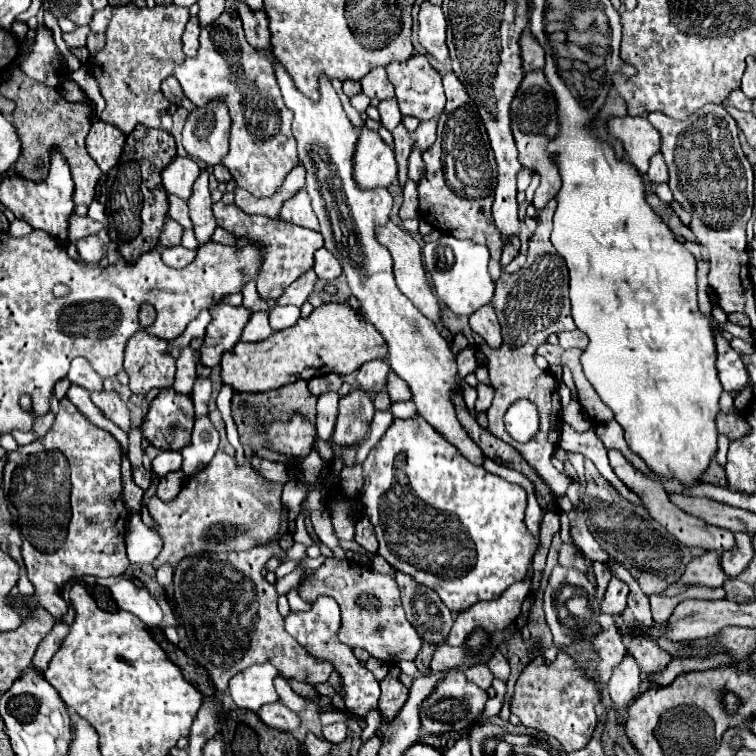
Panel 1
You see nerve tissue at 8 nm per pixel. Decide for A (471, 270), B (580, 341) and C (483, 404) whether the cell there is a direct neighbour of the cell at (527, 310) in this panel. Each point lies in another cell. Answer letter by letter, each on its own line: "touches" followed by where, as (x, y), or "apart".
A: touches (493, 292)
B: touches (566, 330)
C: touches (493, 397)

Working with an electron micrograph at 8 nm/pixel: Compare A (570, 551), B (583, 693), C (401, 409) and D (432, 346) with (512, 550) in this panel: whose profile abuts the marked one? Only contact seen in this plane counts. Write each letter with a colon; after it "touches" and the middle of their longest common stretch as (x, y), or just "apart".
A: apart
B: apart
C: touches (406, 418)
D: touches (448, 441)

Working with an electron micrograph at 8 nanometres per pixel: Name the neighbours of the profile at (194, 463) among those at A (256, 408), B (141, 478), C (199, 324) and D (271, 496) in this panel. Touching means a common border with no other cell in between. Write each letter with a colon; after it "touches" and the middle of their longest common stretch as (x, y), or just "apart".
A: apart
B: apart
C: apart
D: touches (207, 464)

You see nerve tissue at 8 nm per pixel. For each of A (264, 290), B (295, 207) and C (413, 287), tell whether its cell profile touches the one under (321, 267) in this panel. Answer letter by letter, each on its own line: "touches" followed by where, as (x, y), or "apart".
A: touches (313, 257)
B: apart
C: apart

